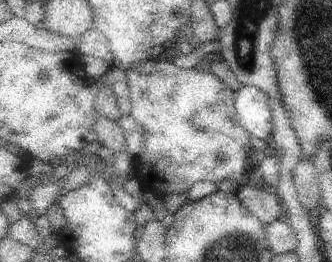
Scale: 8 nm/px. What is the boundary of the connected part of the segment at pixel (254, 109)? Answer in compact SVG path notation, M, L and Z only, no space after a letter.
M242 86L237 92L237 113L240 125L250 131L254 138L268 141L275 131L274 114L271 110L271 98L261 89L255 86Z

